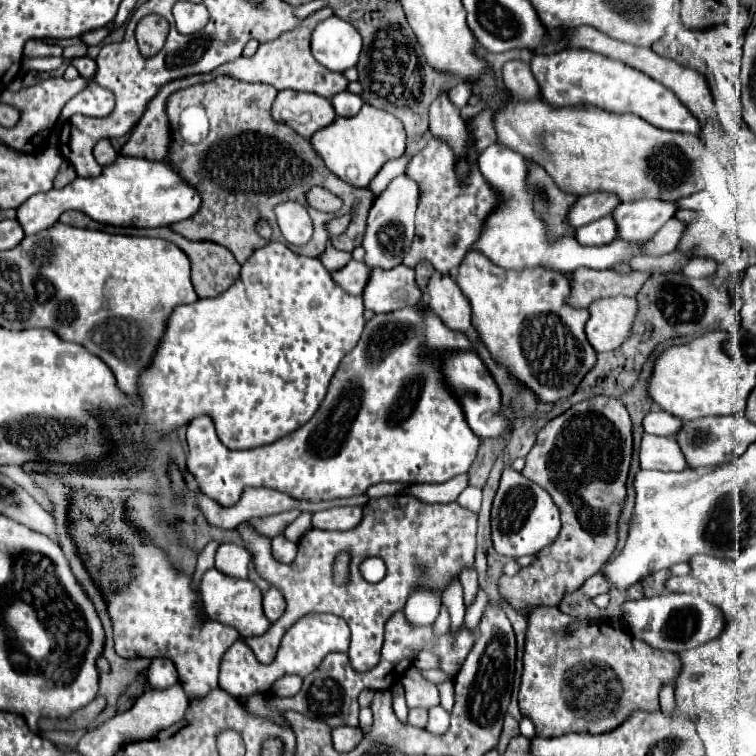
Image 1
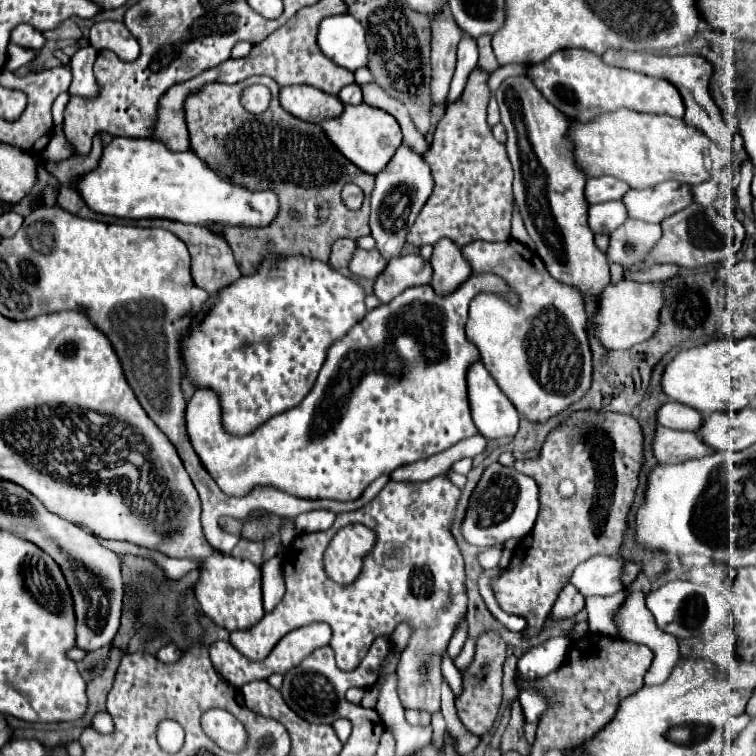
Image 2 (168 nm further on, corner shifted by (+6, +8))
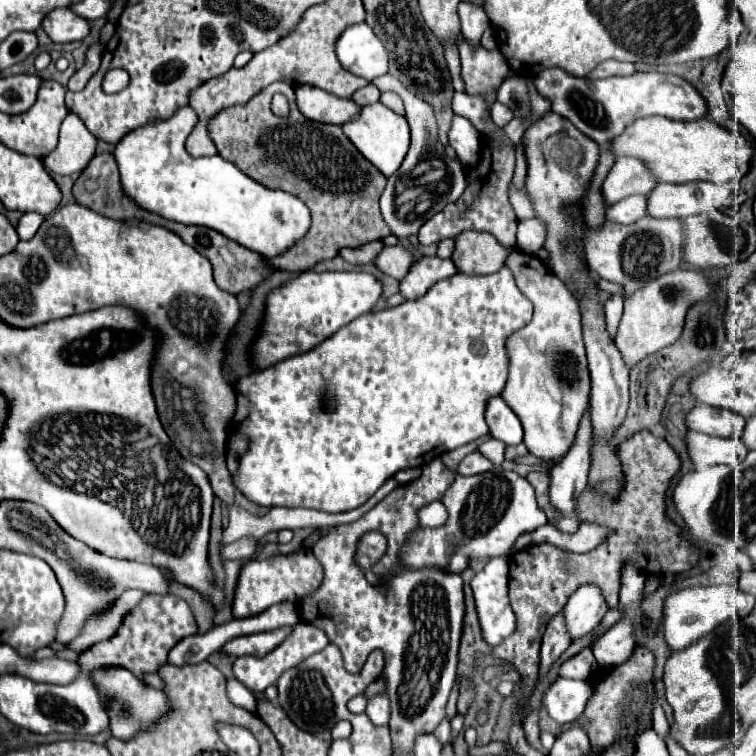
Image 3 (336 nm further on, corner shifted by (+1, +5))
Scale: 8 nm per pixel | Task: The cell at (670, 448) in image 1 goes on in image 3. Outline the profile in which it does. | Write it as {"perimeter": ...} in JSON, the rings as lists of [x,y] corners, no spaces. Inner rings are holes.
{"perimeter":[[[689,432],[685,436],[685,446],[695,468],[713,464],[739,466],[747,454],[747,448],[739,438],[717,438],[701,432]]]}

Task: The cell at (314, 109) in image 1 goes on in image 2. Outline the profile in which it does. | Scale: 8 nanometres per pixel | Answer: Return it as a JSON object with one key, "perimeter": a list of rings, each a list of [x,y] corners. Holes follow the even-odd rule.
{"perimeter":[[[310,85],[282,87],[280,103],[288,113],[310,123],[334,119],[340,115],[340,111],[344,111],[344,105],[336,95],[328,95]]]}

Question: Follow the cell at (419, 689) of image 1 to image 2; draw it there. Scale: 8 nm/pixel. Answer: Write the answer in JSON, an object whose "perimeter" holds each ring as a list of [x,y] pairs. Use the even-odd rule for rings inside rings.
{"perimeter":[[[438,475],[430,481],[422,483],[402,483],[402,481],[390,481],[368,505],[364,505],[358,511],[342,513],[336,517],[334,525],[320,533],[302,533],[296,535],[292,545],[286,549],[284,557],[284,579],[286,579],[286,595],[284,599],[274,607],[274,611],[266,613],[254,627],[244,631],[232,631],[230,641],[234,639],[234,647],[252,661],[262,661],[272,647],[290,631],[310,625],[310,623],[328,623],[332,629],[330,645],[336,653],[336,663],[342,671],[352,671],[366,656],[372,642],[376,637],[390,637],[392,631],[400,623],[408,623],[412,627],[412,637],[406,645],[406,649],[400,653],[398,661],[398,697],[404,709],[418,709],[436,713],[440,711],[440,685],[442,685],[442,671],[440,663],[446,653],[446,647],[466,617],[466,577],[464,577],[464,561],[460,555],[460,549],[450,533],[454,509],[460,497],[460,489],[446,477]],[[348,523],[362,523],[376,531],[376,545],[374,551],[364,559],[364,569],[358,575],[358,579],[350,585],[338,585],[332,579],[328,579],[324,567],[322,567],[322,553],[326,551],[330,539],[336,535],[336,531]]]}

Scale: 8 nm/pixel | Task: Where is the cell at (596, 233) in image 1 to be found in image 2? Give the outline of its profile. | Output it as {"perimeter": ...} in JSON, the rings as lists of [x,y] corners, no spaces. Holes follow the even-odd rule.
{"perimeter":[[[608,201],[600,205],[590,205],[590,229],[594,233],[612,233],[616,227],[620,227],[628,219],[626,205],[622,201]]]}

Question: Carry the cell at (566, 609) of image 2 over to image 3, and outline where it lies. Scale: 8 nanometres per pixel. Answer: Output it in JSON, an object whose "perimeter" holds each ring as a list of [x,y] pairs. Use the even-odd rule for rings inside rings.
{"perimeter":[[[563,612],[561,614],[555,614],[549,620],[549,626],[547,626],[545,636],[543,636],[539,672],[545,674],[549,670],[549,666],[561,656],[561,652],[567,650],[569,644],[571,644],[571,638],[569,638],[567,626],[565,626],[565,616],[563,616]]]}

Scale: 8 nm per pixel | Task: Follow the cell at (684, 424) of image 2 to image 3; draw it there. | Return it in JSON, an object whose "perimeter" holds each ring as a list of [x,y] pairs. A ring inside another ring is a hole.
{"perimeter":[[[695,406],[685,416],[685,426],[695,432],[723,436],[723,438],[737,438],[745,426],[745,420],[731,410],[713,408],[713,406]]]}

